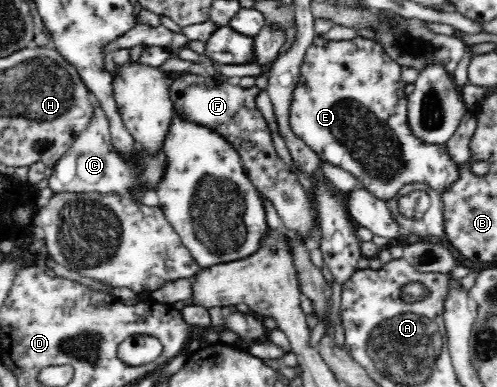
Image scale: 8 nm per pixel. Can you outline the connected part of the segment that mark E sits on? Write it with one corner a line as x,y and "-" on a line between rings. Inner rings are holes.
315,36
312,42
310,42
310,46
308,46
304,52
302,64
299,68
298,80
296,80
294,90
292,90
292,96
290,96
290,102
288,102
288,108
286,108
286,122
289,125
290,131
298,140
312,149
322,162
340,167
342,170
352,174
352,176
362,184
362,190
364,192
384,203
388,202
388,200
394,200
396,196
401,196
402,190
406,188
405,186
412,183
426,184
430,190
436,190
436,192
441,192
442,194
444,194
444,192
450,192
450,190
454,188
454,184
460,182
462,166
465,165
458,163
458,161
454,160
454,157
450,155
448,142
435,144
426,143
426,141
418,139
418,136
412,131
408,120
407,95
404,93
405,83
400,81
402,68
403,67
384,50
379,40
372,40
364,37
355,37
351,40
328,40
324,39
322,36

